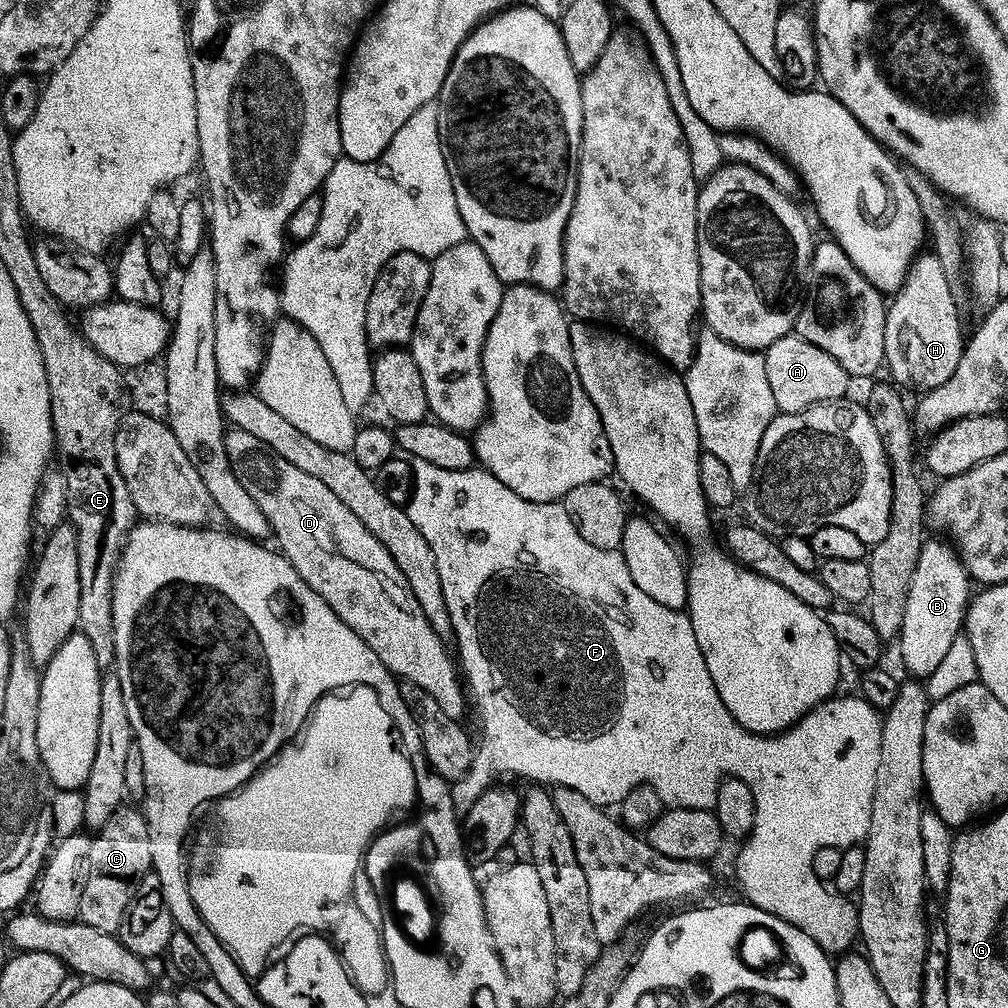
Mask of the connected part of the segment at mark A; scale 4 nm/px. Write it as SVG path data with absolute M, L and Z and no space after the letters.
M795 334L778 338L778 342L763 349L762 355L766 366L766 382L770 382L770 394L774 394L774 402L780 412L801 412L815 404L824 404L828 400L839 401L843 397L840 395L847 390L850 383L848 372L842 370L842 366L838 366L838 362L834 362L834 358L826 354L826 350L818 350L814 342L806 342L806 338Z

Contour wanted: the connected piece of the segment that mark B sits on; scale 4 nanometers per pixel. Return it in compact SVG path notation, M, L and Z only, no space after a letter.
M926 550L921 554L910 582L910 594L906 594L906 618L902 618L898 637L900 660L910 675L926 678L938 670L950 646L954 646L954 638L961 635L973 592L973 581L955 551Z

